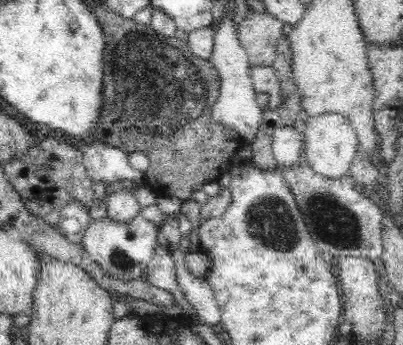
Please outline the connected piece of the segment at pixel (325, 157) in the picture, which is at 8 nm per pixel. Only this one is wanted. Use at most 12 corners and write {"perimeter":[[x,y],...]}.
{"perimeter":[[344,116],[308,117],[303,152],[312,170],[348,175],[356,132]]}

